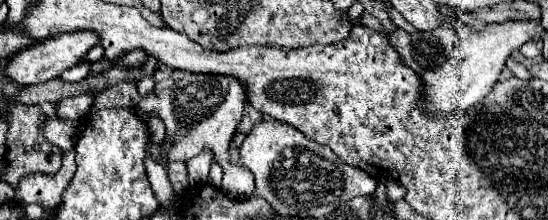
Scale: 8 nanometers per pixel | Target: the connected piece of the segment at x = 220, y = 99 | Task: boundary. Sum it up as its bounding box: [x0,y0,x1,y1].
[138,74,254,198]

